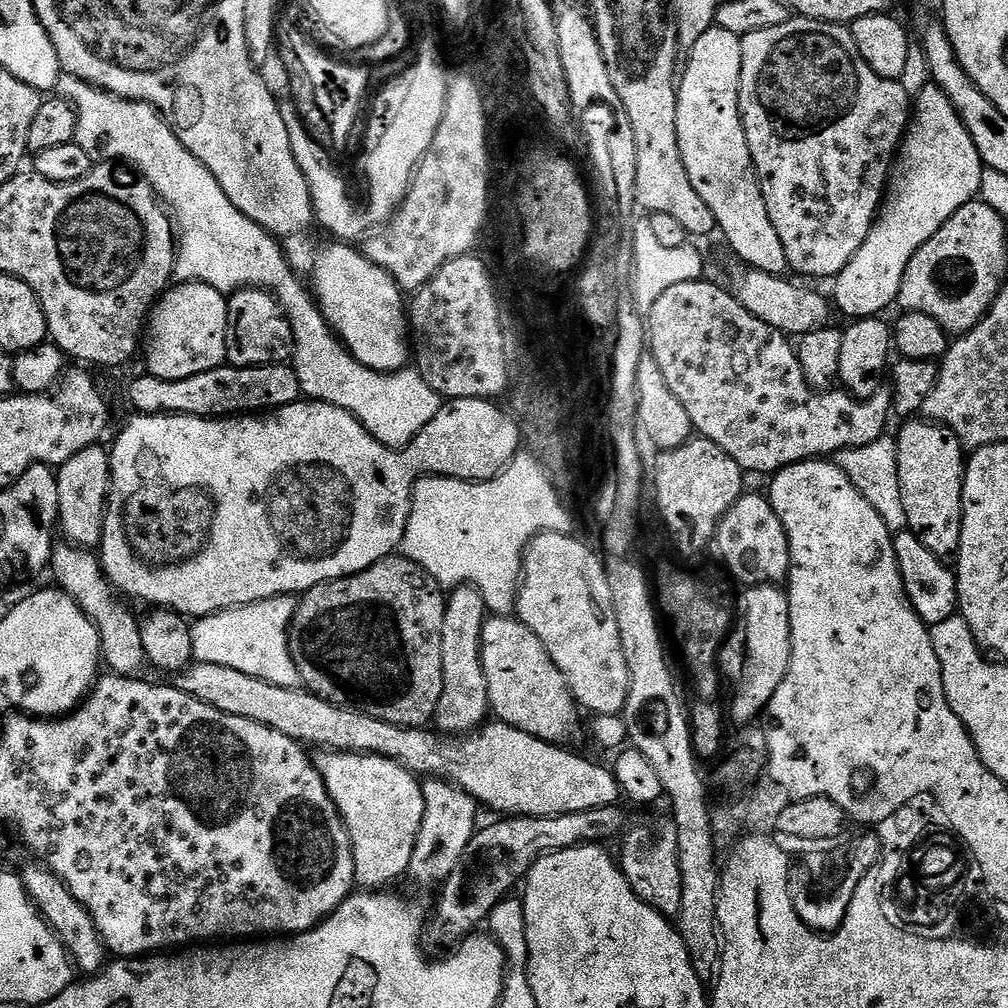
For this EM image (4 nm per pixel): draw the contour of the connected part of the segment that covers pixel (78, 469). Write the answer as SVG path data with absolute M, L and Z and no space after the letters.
M93 446L82 450L70 458L70 462L61 465L56 472L58 482L58 521L59 531L69 545L85 550L99 549L102 530L104 529L104 512L108 509L108 491L112 485L110 456L103 447Z

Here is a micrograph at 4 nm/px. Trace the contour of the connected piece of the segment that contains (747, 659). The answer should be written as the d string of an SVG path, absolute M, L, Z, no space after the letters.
M754 584L743 589L740 608L744 611L744 621L739 621L740 641L728 656L728 668L732 676L740 680L736 693L732 696L732 716L740 724L748 724L767 709L770 698L782 686L788 673L792 657L792 631L790 630L790 610L788 593L775 584Z

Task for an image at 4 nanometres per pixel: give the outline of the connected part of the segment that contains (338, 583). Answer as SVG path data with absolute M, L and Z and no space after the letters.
M393 554L379 560L365 572L357 576L347 576L344 580L334 580L331 584L320 584L299 597L296 612L292 616L292 624L288 628L288 650L290 658L298 674L300 684L312 695L333 704L335 708L345 708L351 712L361 712L375 720L393 724L398 728L419 728L433 723L438 702L442 698L442 618L444 617L445 593L414 561L408 560L403 554Z

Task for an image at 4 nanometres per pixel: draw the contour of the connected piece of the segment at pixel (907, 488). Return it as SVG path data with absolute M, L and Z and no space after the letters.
M912 418L905 424L908 425L900 433L895 433L894 439L907 531L914 533L934 558L955 561L962 538L966 449L960 439L942 424L924 418Z

